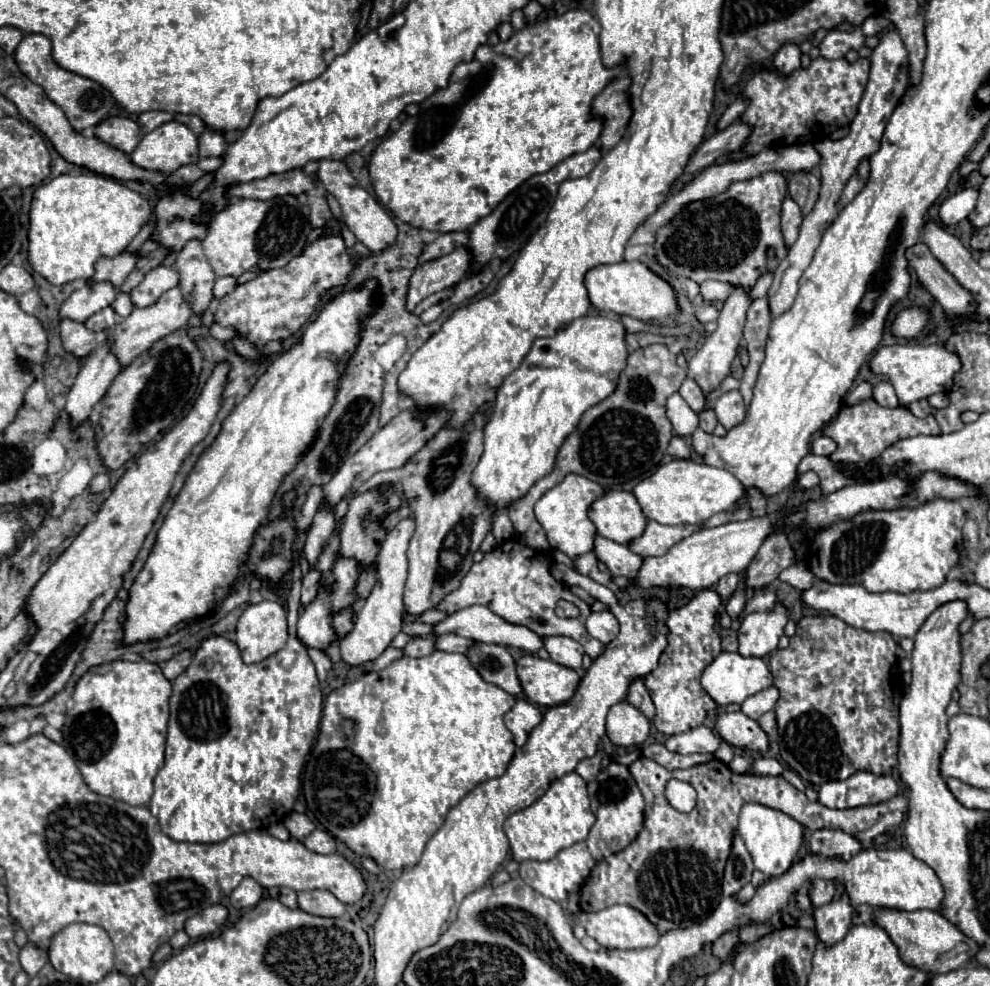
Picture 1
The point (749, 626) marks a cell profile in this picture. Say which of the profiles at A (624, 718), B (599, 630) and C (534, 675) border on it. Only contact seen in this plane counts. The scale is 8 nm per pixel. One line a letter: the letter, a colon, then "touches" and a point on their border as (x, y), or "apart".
A: apart
B: apart
C: apart

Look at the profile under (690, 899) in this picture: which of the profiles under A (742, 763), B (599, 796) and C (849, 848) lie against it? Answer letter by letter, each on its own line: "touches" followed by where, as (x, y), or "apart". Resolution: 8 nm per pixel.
A: touches (735, 772)
B: touches (643, 816)
C: touches (843, 831)

